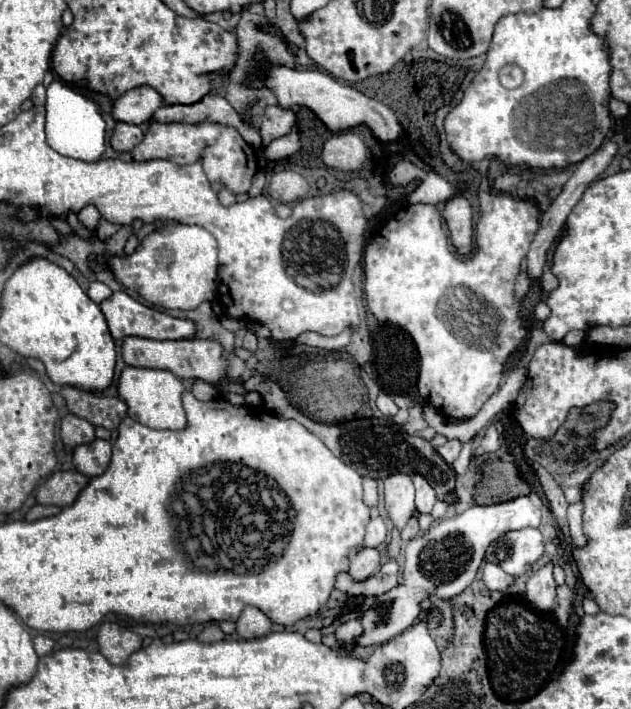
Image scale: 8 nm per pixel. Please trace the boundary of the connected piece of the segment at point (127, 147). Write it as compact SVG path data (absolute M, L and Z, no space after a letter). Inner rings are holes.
M117 123L111 135L111 147L117 153L123 151L131 151L137 143L141 143L143 139L143 131L137 125L129 125L129 123Z

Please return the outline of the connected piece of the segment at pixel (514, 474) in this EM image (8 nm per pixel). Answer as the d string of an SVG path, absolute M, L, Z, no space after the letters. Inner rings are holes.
M495 459L483 465L483 479L475 487L475 501L479 505L495 505L529 493L531 487L527 481L523 481L517 465Z

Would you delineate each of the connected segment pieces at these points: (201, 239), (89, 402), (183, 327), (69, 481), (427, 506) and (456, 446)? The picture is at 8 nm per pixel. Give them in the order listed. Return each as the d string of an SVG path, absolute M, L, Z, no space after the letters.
M169 223L149 233L133 255L109 259L115 279L137 291L145 301L165 309L195 309L203 301L213 301L217 285L217 241L197 225Z
M63 387L61 397L73 415L89 421L93 427L105 427L113 431L119 427L121 419L127 417L127 403L117 397L95 395L75 387Z
M115 291L99 307L101 307L101 311L107 319L107 325L109 325L109 331L113 335L113 339L123 339L123 337L129 337L129 335L147 337L147 339L189 339L189 337L195 335L195 325L191 321L175 319L167 313L149 309L149 307L141 305L139 301L131 299L125 291Z
M57 471L37 489L37 503L41 505L73 505L77 495L87 487L89 477L79 471Z
M415 473L413 475L413 483L415 483L415 489L417 489L417 499L415 499L415 505L417 505L417 511L419 513L431 513L435 501L437 501L437 493L435 489L429 485L429 481Z
M447 441L445 445L437 447L437 453L439 453L439 455L445 459L445 463L449 463L449 465L457 459L459 451L461 451L461 443L459 443L459 441Z

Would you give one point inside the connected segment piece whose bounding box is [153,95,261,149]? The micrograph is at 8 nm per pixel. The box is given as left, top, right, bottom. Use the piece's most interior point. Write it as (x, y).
(213, 109)

